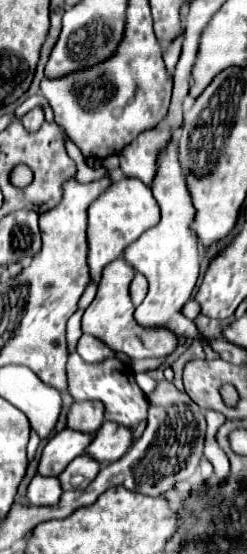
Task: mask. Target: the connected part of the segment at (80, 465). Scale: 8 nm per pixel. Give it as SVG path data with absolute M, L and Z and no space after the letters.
M83 454L77 456L61 474L61 486L63 490L83 490L87 488L87 484L91 484L91 480L95 480L95 476L101 472L103 464L97 462L93 456Z

